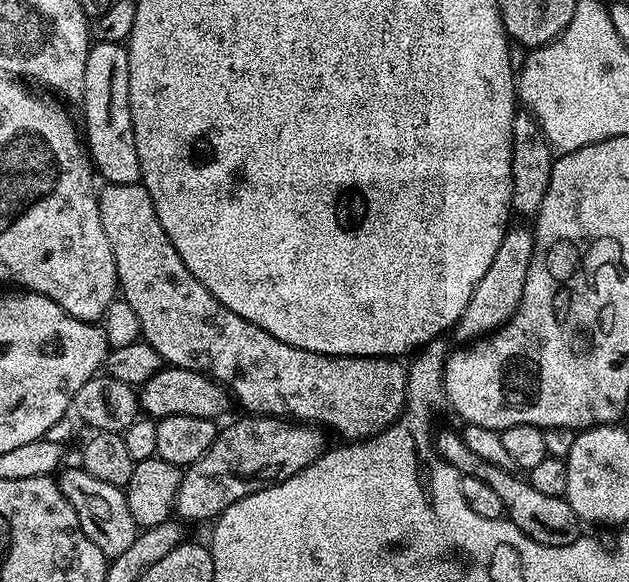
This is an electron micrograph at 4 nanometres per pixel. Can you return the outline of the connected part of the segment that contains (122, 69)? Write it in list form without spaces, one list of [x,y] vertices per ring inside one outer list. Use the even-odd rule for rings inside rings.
[[[96,42],[88,49],[88,58],[86,60],[86,74],[84,75],[84,95],[82,97],[82,105],[84,104],[84,128],[82,124],[82,136],[86,141],[86,152],[90,157],[90,163],[98,173],[101,181],[109,184],[138,184],[141,183],[140,175],[142,174],[142,166],[138,162],[138,146],[134,142],[134,122],[130,118],[130,58],[128,50],[124,44],[115,44],[114,42]]]

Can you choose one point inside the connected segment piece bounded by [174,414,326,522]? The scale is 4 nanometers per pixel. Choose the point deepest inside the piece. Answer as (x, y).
(257, 451)

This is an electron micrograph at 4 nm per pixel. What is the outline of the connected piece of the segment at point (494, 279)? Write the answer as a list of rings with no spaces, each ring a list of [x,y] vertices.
[[[512,226],[504,233],[502,246],[498,246],[498,254],[494,254],[494,262],[490,262],[490,270],[486,270],[486,274],[482,274],[482,282],[478,282],[478,286],[474,286],[474,294],[470,294],[470,302],[460,315],[459,322],[456,323],[454,335],[458,339],[472,342],[477,338],[483,338],[502,327],[516,313],[516,307],[520,305],[522,292],[526,286],[526,270],[530,270],[530,258],[534,254],[535,241],[536,237],[531,227],[516,228],[516,226]]]

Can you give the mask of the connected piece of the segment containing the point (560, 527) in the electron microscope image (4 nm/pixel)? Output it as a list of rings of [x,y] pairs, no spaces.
[[[444,428],[440,432],[439,429],[435,433],[434,443],[438,455],[447,464],[454,466],[454,470],[458,470],[461,476],[482,478],[486,486],[491,486],[498,494],[498,498],[502,498],[507,519],[516,524],[518,530],[522,530],[522,534],[534,538],[534,542],[542,542],[546,546],[570,546],[582,535],[582,522],[574,514],[574,510],[570,510],[568,501],[563,496],[542,494],[539,490],[534,490],[534,486],[528,483],[523,475],[494,466],[494,462],[486,462],[486,458],[478,458],[478,454],[474,454],[474,450],[466,446],[464,437],[459,431]]]

